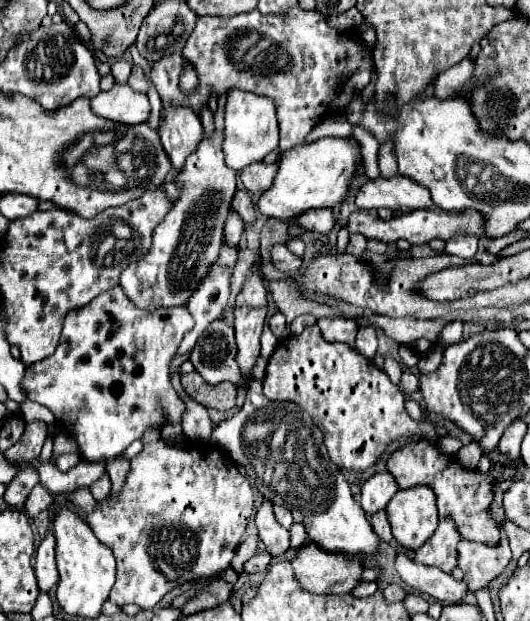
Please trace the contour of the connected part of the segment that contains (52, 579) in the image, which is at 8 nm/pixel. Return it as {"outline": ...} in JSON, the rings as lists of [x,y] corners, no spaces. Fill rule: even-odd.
{"outline":[[[47,534],[35,552],[35,574],[41,592],[47,592],[59,580],[55,566],[55,540],[53,534]]]}

